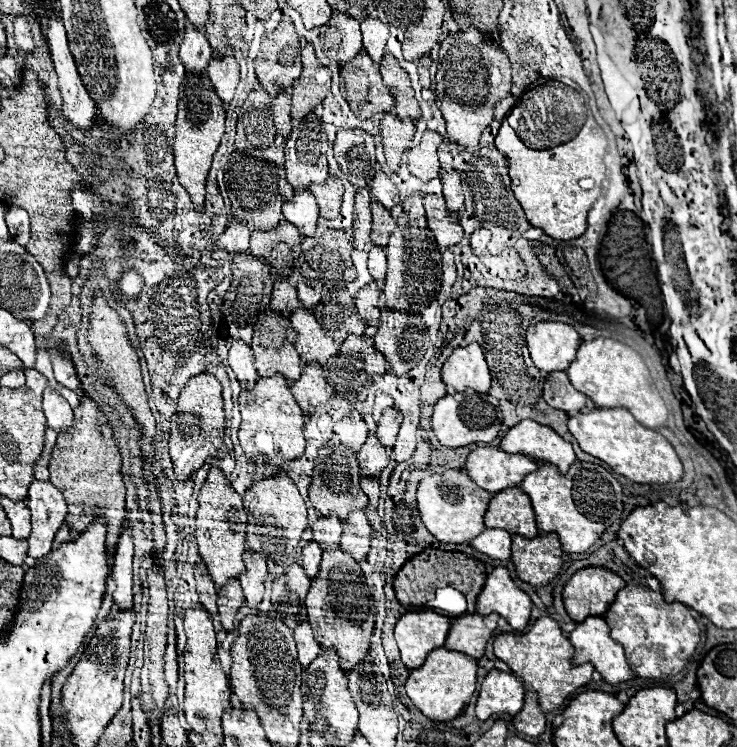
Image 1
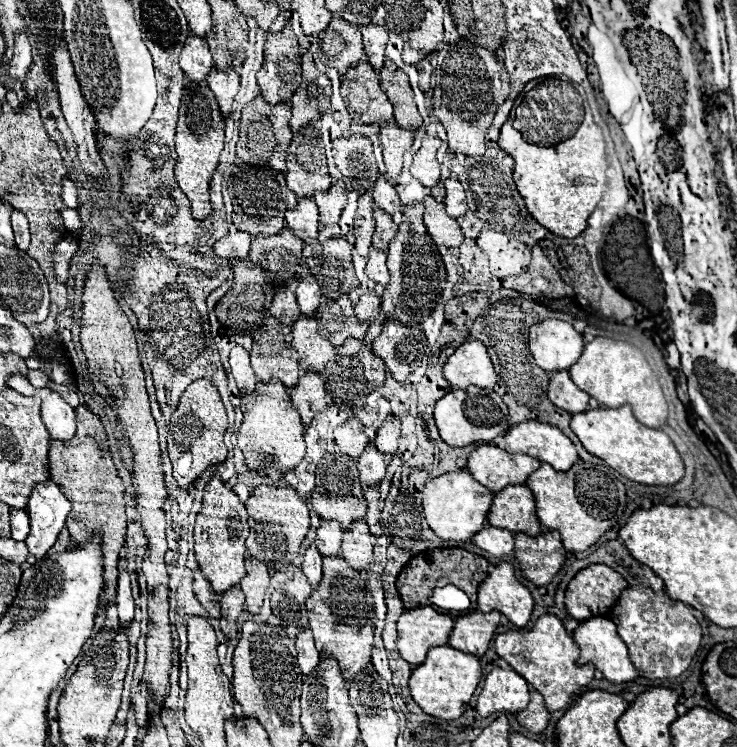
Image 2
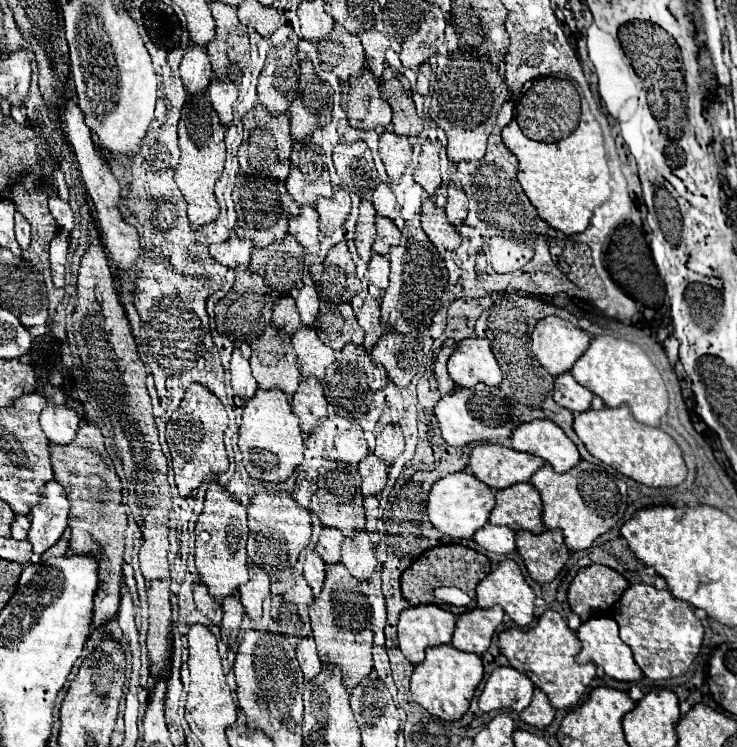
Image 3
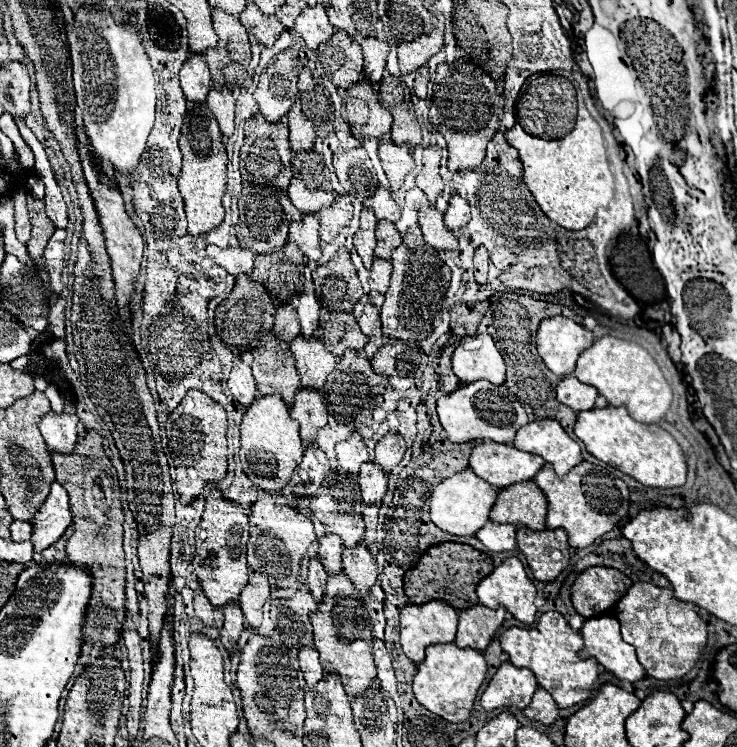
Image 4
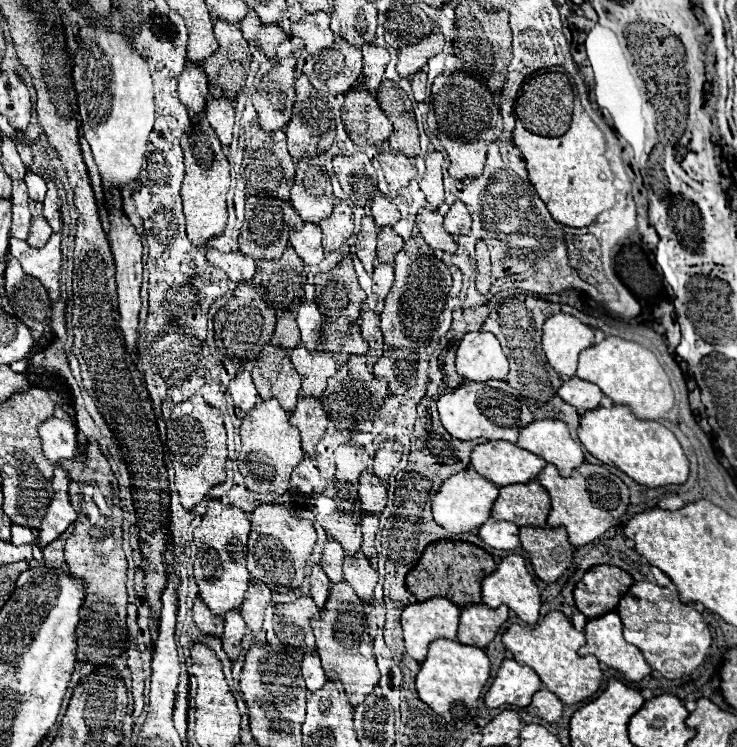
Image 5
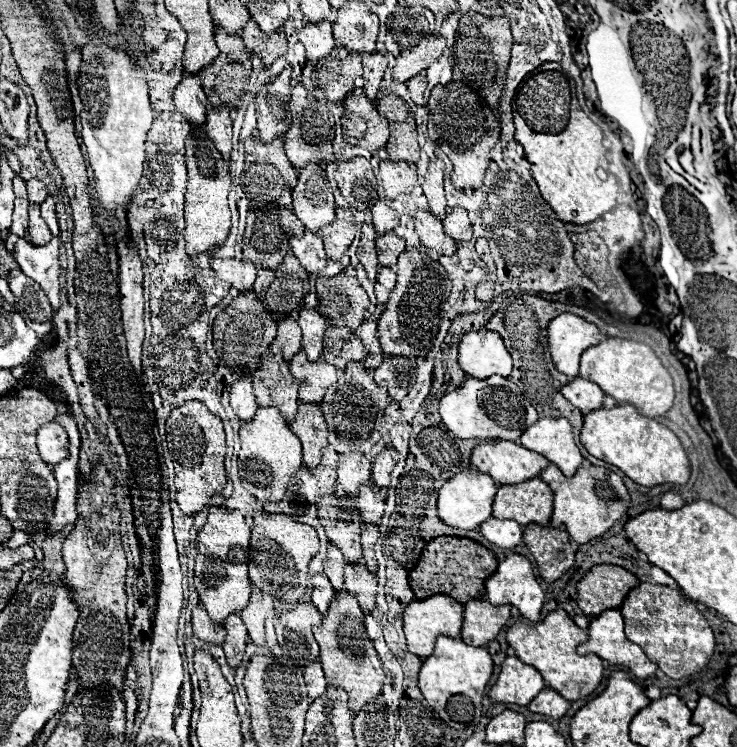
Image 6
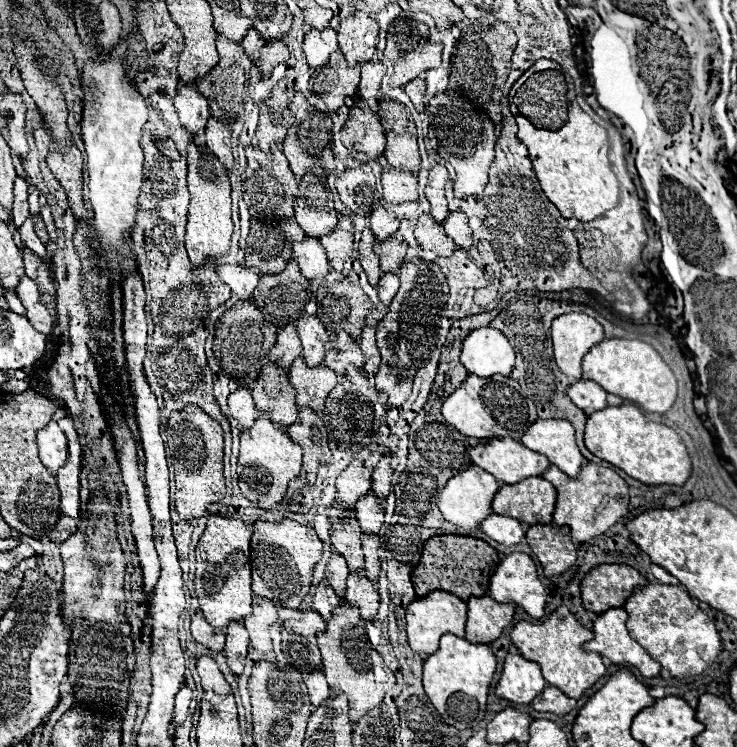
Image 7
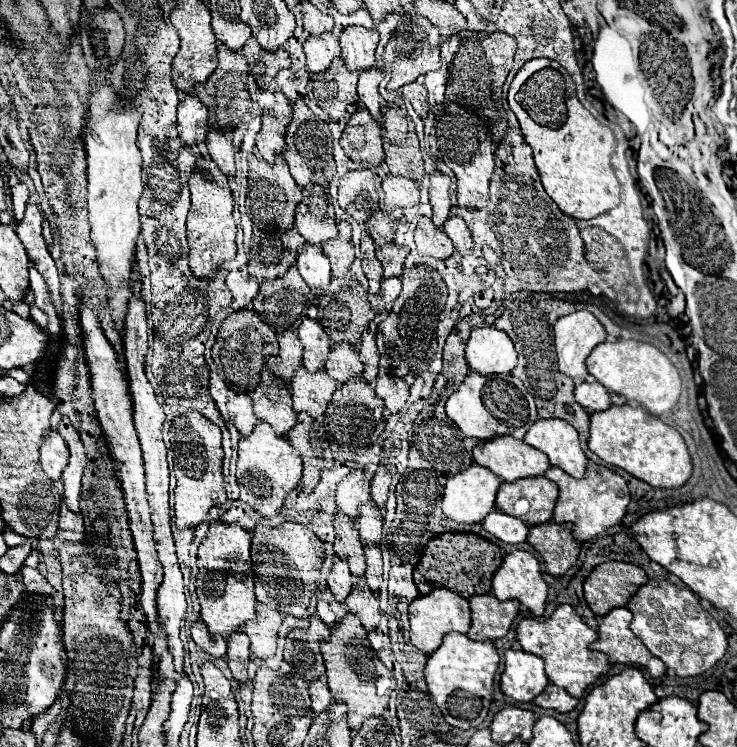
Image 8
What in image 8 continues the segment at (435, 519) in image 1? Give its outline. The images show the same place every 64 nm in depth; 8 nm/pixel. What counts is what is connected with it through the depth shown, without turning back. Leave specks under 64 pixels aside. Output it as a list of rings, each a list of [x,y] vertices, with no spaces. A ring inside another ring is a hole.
[[[472,464],[448,480],[442,498],[442,510],[448,518],[462,524],[482,522],[496,508],[494,500],[500,484],[502,480],[494,472]]]

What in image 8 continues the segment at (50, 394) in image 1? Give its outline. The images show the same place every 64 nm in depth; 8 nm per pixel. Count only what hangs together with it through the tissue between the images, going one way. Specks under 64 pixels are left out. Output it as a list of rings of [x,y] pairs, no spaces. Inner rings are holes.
[[[56,430],[46,434],[46,440],[40,448],[40,464],[50,480],[60,480],[62,470],[68,464],[68,448]]]

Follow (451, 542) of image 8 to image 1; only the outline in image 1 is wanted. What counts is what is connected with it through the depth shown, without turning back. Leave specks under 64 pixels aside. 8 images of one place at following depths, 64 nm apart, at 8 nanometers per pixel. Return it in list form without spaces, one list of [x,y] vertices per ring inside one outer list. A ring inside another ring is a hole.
[[[426,548],[424,552],[416,554],[412,560],[408,560],[402,570],[394,578],[394,592],[398,602],[406,610],[424,610],[428,608],[428,602],[434,598],[434,590],[442,586],[452,586],[460,590],[468,600],[468,610],[464,614],[474,614],[476,596],[480,594],[482,586],[486,582],[486,564],[464,554],[464,552],[446,552],[438,548]]]

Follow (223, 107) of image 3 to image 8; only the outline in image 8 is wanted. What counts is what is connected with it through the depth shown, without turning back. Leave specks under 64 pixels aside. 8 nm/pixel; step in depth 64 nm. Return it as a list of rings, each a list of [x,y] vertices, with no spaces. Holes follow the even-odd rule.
[[[208,132],[208,138],[206,138],[206,146],[208,146],[208,152],[212,156],[212,160],[218,164],[218,168],[228,176],[232,178],[236,168],[234,168],[234,152],[232,152],[232,144],[228,142],[228,138],[220,132]]]

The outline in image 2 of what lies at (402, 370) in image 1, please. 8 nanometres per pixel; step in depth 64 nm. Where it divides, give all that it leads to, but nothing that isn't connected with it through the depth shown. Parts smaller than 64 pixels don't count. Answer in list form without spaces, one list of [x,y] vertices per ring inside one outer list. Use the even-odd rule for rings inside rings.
[[[388,320],[372,344],[372,352],[384,360],[398,382],[404,382],[422,364],[424,348],[426,334],[420,332],[420,324],[402,326],[398,320]]]

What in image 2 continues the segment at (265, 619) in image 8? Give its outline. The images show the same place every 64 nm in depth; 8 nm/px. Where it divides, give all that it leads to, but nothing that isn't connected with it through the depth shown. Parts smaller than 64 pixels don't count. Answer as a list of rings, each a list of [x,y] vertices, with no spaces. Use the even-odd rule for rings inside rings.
[[[250,556],[246,558],[246,570],[248,570],[248,574],[238,586],[246,596],[248,612],[256,616],[260,612],[260,608],[262,608],[262,600],[264,600],[266,588],[270,584],[270,576],[268,576],[266,566],[262,562],[250,558]]]

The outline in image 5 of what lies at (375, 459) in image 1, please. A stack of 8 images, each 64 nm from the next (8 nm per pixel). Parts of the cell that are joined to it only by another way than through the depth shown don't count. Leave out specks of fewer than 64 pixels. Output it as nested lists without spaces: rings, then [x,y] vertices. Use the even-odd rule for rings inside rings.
[[[364,472],[360,476],[360,488],[358,488],[358,496],[360,496],[360,504],[366,510],[366,514],[378,514],[384,510],[386,506],[386,488],[384,484],[370,472]]]

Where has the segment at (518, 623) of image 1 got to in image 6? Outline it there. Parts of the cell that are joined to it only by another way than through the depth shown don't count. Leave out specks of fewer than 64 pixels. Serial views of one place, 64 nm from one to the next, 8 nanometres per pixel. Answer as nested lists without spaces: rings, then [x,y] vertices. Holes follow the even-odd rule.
[[[508,554],[486,582],[486,596],[494,606],[510,604],[532,622],[540,620],[544,590],[534,576],[534,568],[526,556]]]

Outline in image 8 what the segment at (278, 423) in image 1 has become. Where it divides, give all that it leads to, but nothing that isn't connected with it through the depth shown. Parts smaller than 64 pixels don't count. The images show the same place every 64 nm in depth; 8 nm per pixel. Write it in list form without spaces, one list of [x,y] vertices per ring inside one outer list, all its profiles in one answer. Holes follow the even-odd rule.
[[[258,422],[254,432],[240,440],[236,478],[240,486],[240,498],[250,504],[262,518],[272,518],[284,506],[286,496],[298,486],[302,478],[302,460],[286,438],[278,438],[274,434],[270,424]]]

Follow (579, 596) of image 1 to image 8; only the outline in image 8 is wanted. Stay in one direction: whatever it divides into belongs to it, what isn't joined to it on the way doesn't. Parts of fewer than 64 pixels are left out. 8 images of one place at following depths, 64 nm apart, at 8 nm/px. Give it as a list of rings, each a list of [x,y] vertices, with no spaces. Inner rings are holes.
[[[607,562],[596,566],[584,582],[584,598],[596,614],[604,616],[616,606],[626,606],[648,576],[640,568],[625,562]]]

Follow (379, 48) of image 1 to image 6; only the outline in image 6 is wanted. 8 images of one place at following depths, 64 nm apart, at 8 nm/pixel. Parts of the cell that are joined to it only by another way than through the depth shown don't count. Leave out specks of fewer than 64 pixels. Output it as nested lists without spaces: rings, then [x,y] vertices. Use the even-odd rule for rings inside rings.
[[[368,54],[368,56],[362,56],[362,66],[364,66],[362,90],[364,90],[364,96],[374,102],[378,88],[380,88],[380,82],[384,78],[386,66],[388,66],[388,58],[382,54]]]

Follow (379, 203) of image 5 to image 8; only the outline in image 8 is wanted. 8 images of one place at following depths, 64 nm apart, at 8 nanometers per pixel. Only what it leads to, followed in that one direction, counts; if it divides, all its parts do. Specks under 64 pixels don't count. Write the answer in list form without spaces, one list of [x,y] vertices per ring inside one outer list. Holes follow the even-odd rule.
[[[374,212],[368,218],[368,232],[376,246],[390,244],[396,234],[396,220],[392,220],[392,216],[388,216],[384,212]]]

